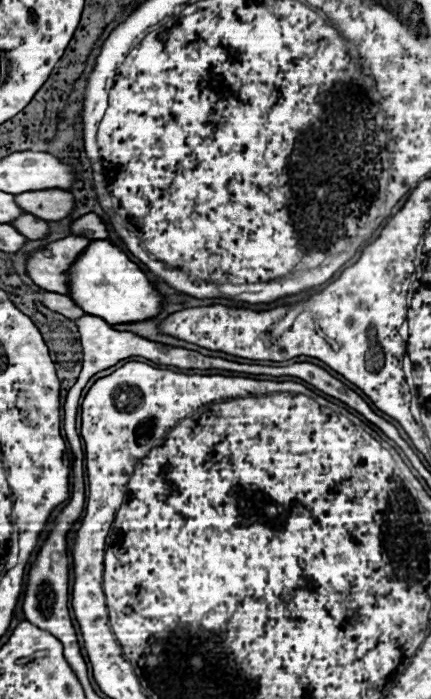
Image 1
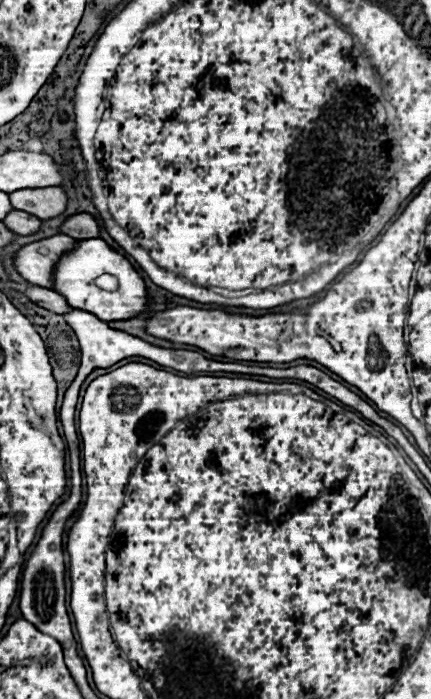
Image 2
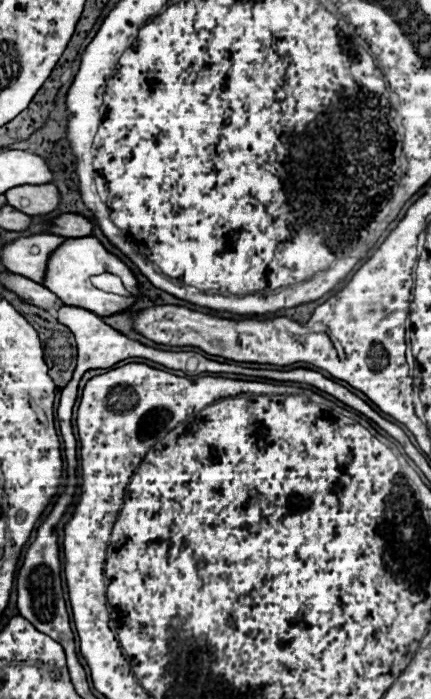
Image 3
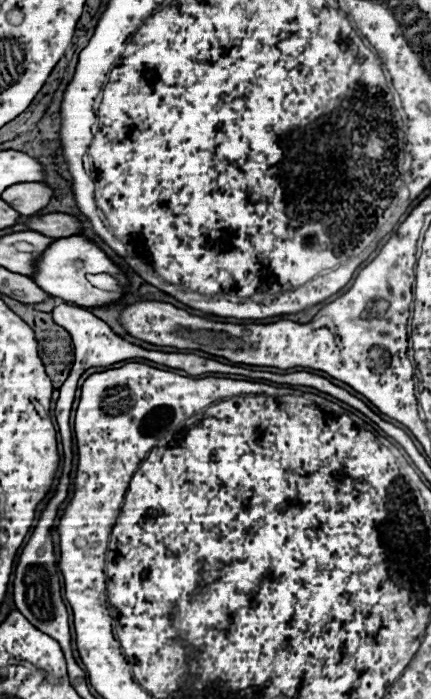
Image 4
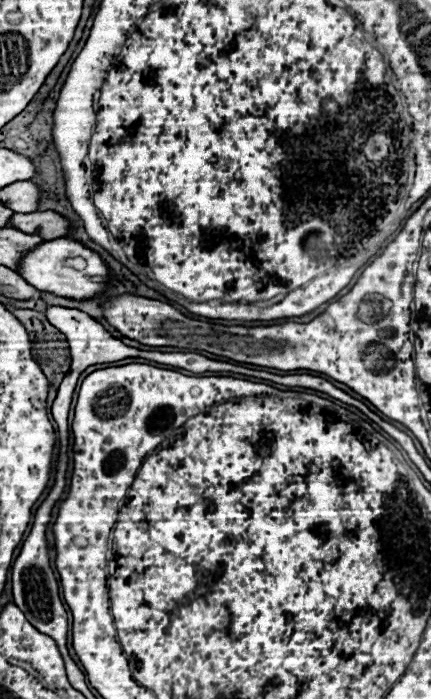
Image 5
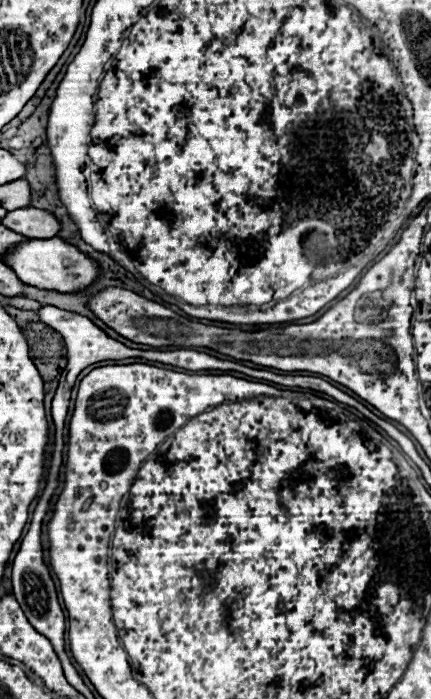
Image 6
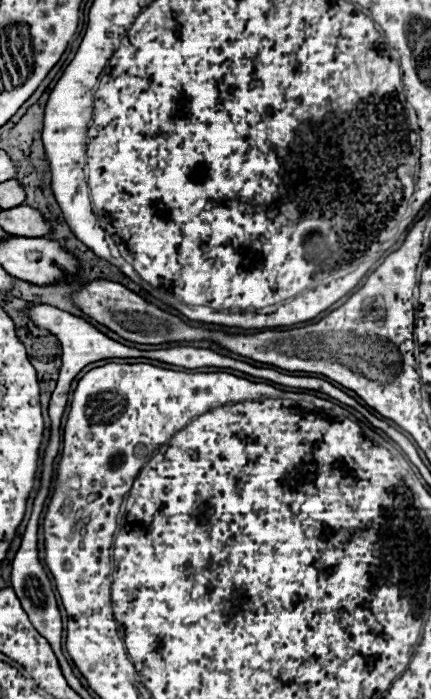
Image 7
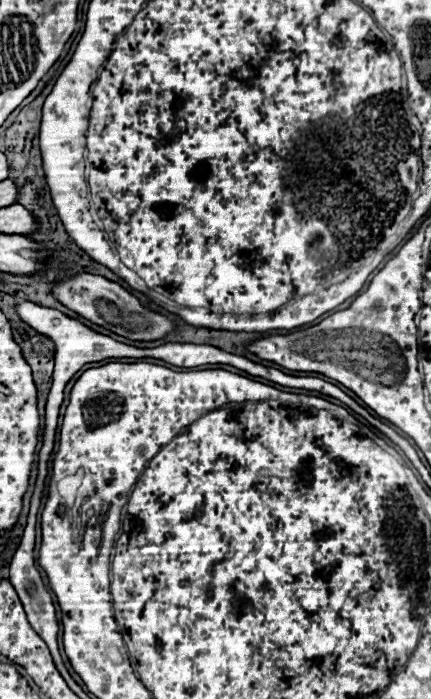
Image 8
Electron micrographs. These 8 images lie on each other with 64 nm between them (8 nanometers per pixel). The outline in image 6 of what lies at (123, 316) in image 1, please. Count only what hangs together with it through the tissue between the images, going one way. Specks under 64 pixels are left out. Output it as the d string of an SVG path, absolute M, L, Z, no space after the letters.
M32 238L32 240L20 242L12 250L8 250L8 254L4 254L4 262L24 284L44 288L44 290L58 290L58 292L86 290L98 276L98 264L86 258L76 246L66 244L60 238L48 238L48 240Z

